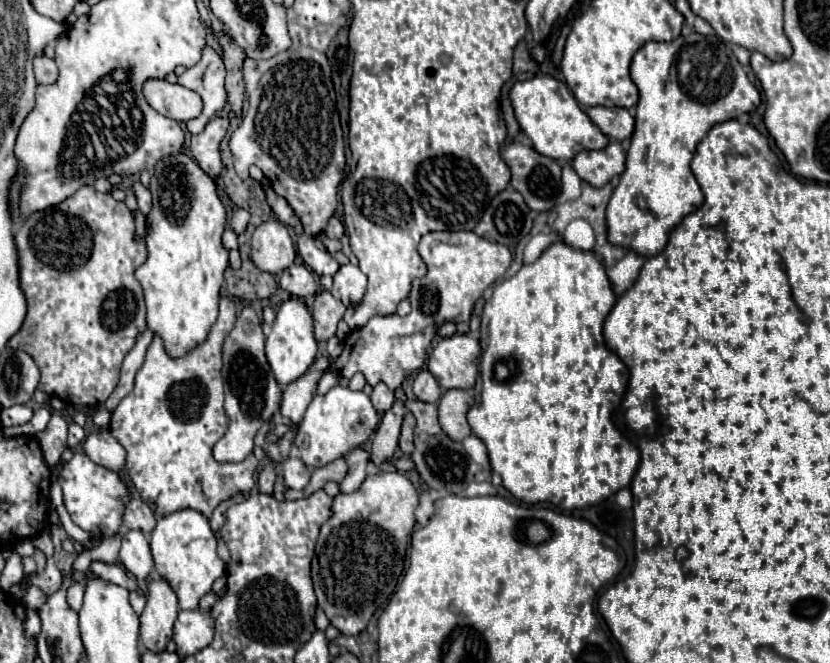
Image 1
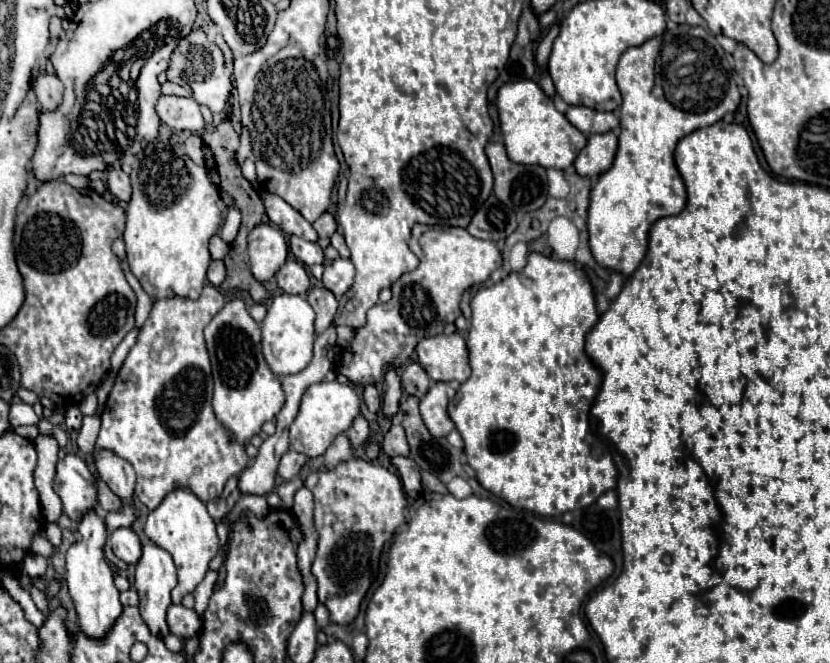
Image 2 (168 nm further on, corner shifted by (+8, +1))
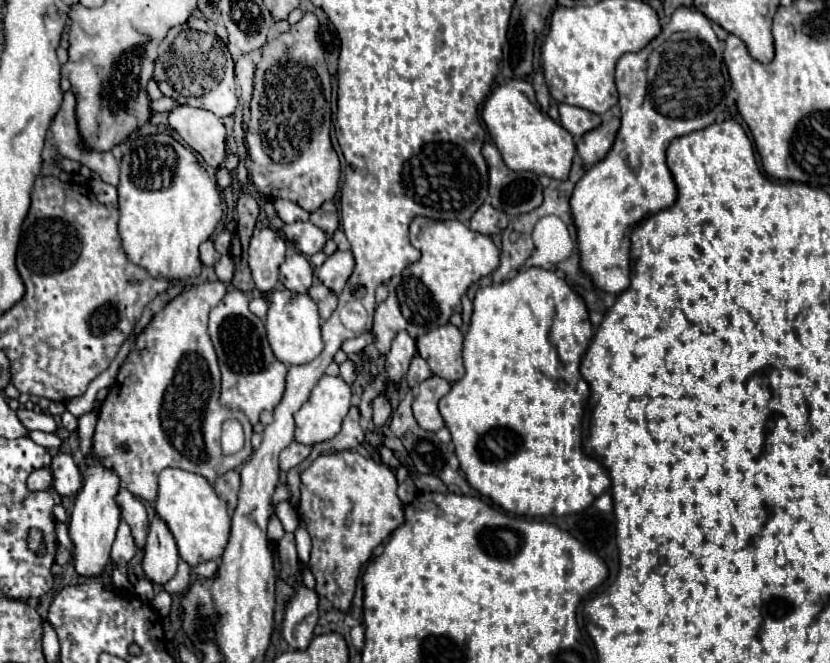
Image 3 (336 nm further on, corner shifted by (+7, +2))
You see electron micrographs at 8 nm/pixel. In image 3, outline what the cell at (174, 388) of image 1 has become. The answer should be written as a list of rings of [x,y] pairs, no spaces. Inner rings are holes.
[[[221,281],[185,285],[185,289],[175,299],[171,299],[159,313],[153,315],[151,323],[137,337],[135,349],[121,365],[107,399],[101,403],[99,423],[93,437],[93,451],[99,455],[99,459],[103,459],[103,463],[107,463],[107,467],[115,467],[121,483],[135,497],[155,501],[157,479],[165,467],[177,467],[203,475],[211,485],[215,485],[219,475],[241,467],[251,457],[251,423],[241,411],[229,411],[219,405],[221,375],[217,355],[207,333],[209,311],[225,297],[225,293],[227,287]],[[227,419],[237,419],[245,429],[245,447],[229,457],[221,453],[221,425]]]

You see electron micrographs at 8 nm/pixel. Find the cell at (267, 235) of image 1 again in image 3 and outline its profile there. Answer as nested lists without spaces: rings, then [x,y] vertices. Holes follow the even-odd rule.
[[[265,227],[253,233],[249,243],[249,269],[259,291],[271,291],[279,279],[279,265],[285,261],[285,239]]]

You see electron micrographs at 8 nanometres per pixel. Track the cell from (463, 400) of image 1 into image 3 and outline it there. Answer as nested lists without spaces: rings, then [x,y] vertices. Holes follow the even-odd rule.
[[[435,375],[419,385],[419,395],[413,401],[413,413],[415,413],[417,423],[425,431],[439,431],[441,427],[445,427],[443,417],[437,409],[437,403],[443,395],[447,395],[449,389],[451,385],[445,379],[435,377]]]

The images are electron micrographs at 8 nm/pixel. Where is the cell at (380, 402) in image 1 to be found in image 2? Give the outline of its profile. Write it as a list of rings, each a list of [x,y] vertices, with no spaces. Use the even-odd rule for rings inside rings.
[[[366,386],[364,388],[364,402],[366,402],[370,412],[378,412],[380,410],[380,392],[376,390],[376,386]]]

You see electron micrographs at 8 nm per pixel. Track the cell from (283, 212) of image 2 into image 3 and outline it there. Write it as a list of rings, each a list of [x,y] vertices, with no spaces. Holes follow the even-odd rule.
[[[275,199],[273,201],[275,209],[277,209],[277,215],[283,223],[295,223],[295,221],[309,221],[309,213],[303,211],[297,203],[291,203],[287,199]]]

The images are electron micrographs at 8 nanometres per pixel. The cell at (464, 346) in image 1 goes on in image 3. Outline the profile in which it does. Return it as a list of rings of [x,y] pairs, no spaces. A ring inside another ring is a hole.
[[[451,323],[417,337],[419,355],[427,361],[433,375],[447,379],[449,383],[455,383],[465,375],[461,349],[463,349],[463,335]]]

